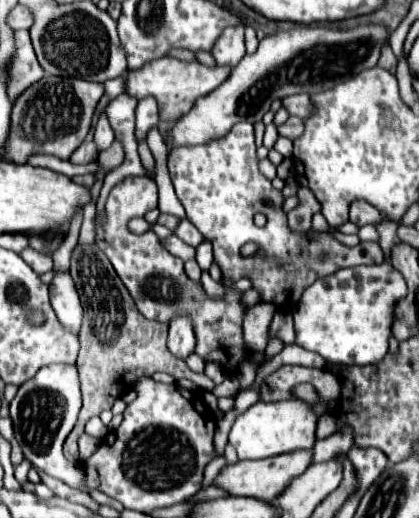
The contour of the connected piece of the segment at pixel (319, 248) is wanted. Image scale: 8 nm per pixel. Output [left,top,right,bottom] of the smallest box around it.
[169,121,385,307]

